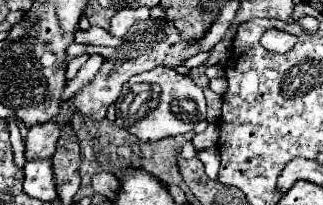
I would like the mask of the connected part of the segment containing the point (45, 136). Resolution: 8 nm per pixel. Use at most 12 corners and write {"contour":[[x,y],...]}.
{"contour":[[64,119],[30,127],[24,139],[28,161],[54,155]]}

